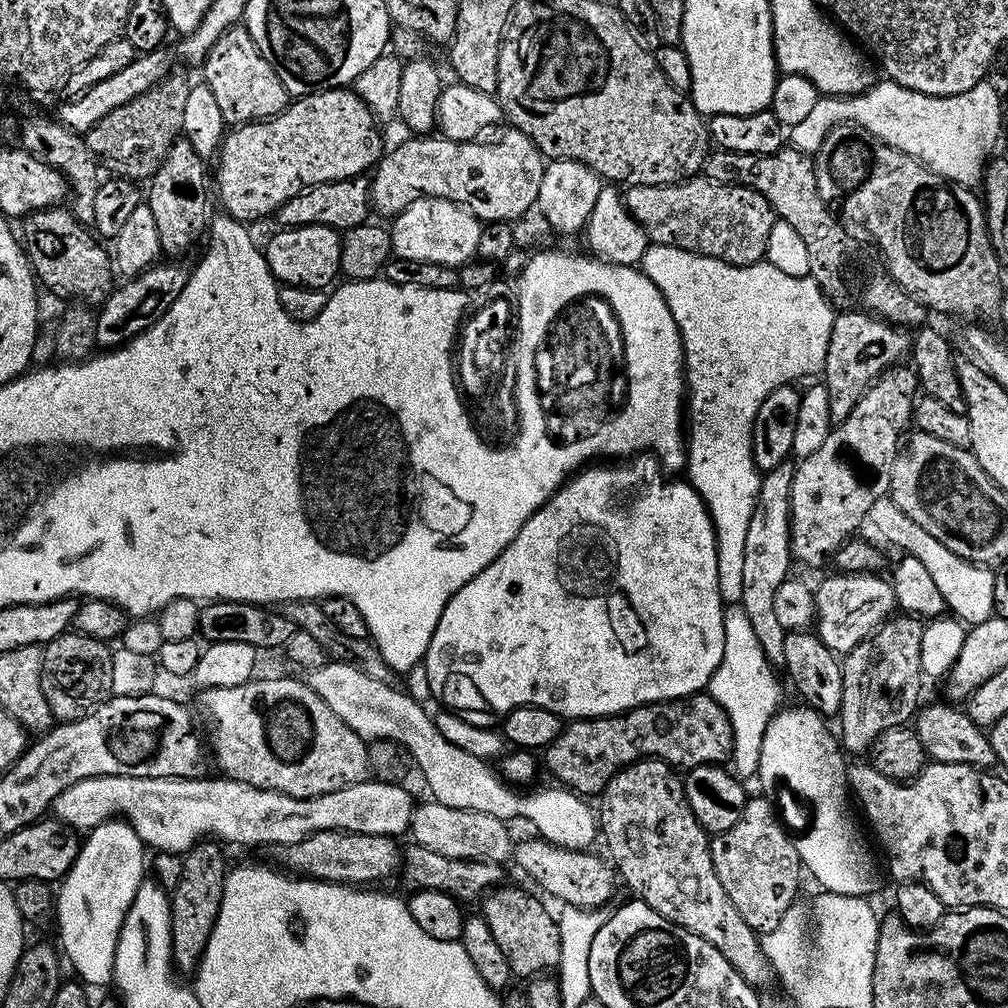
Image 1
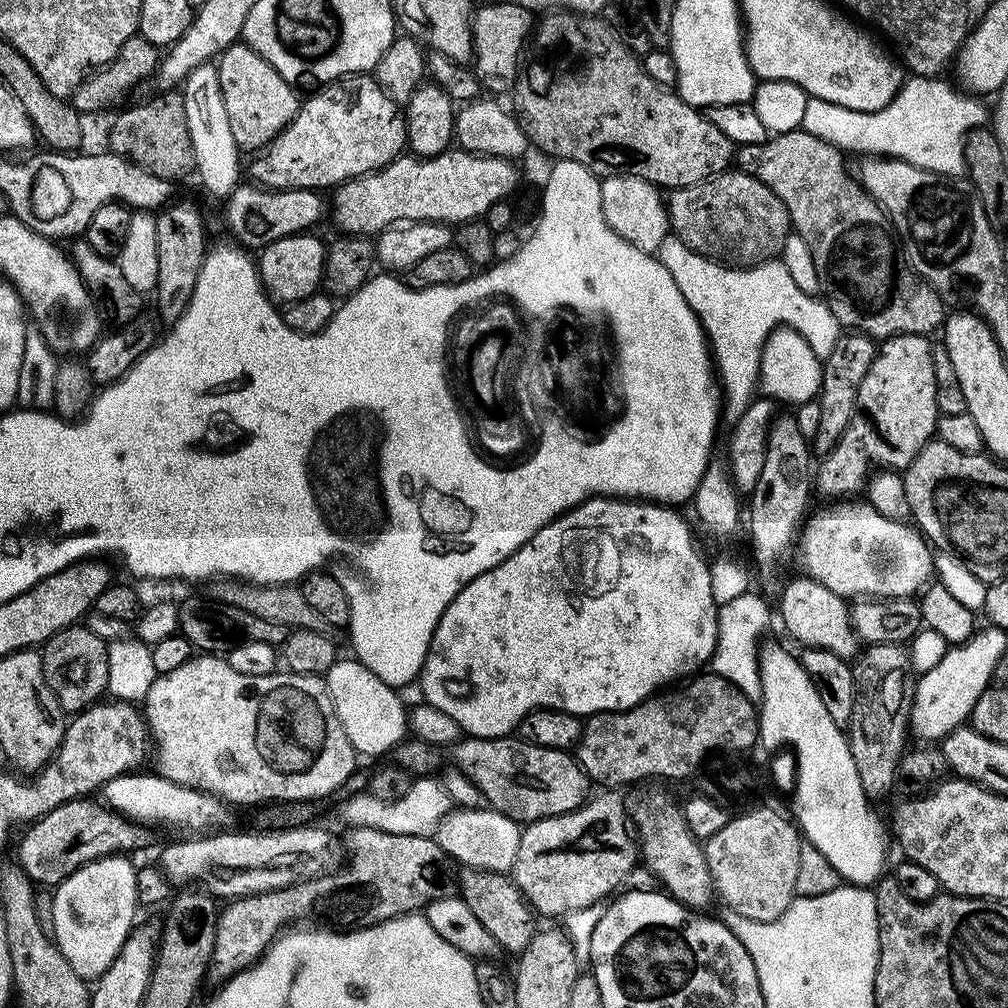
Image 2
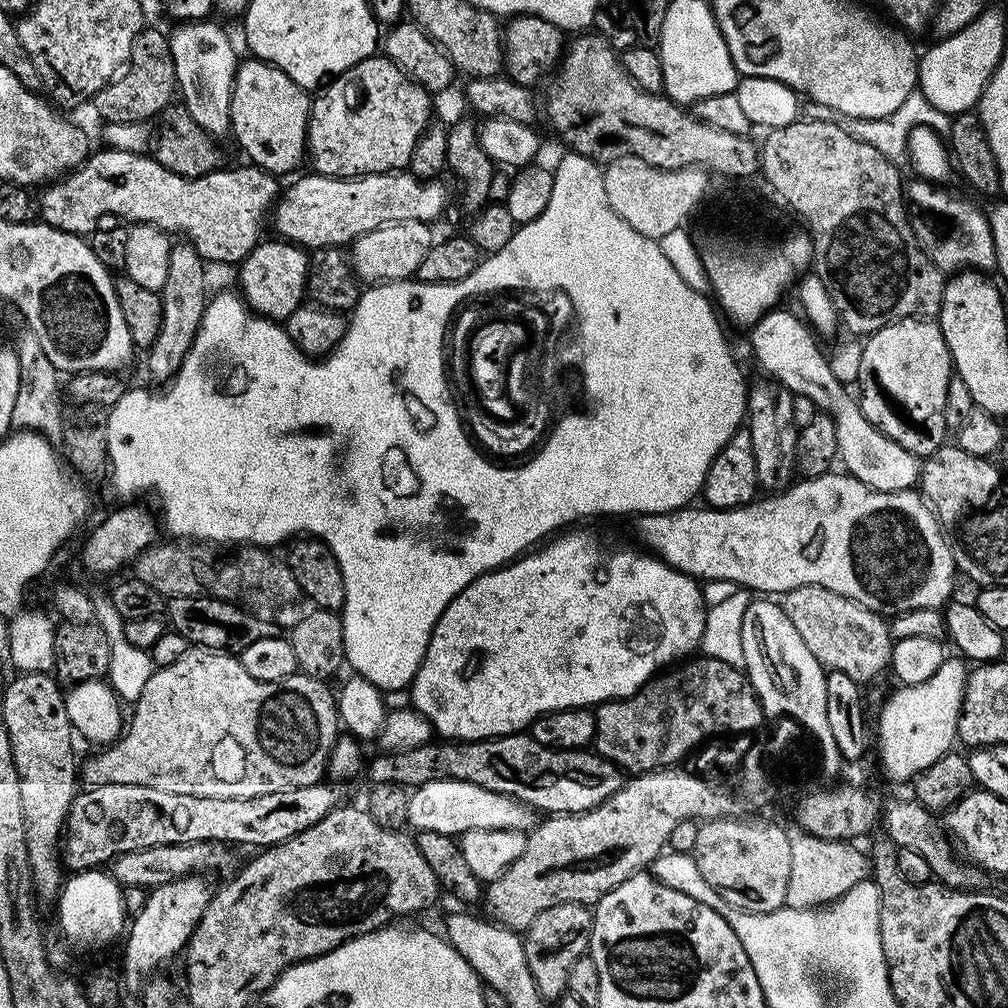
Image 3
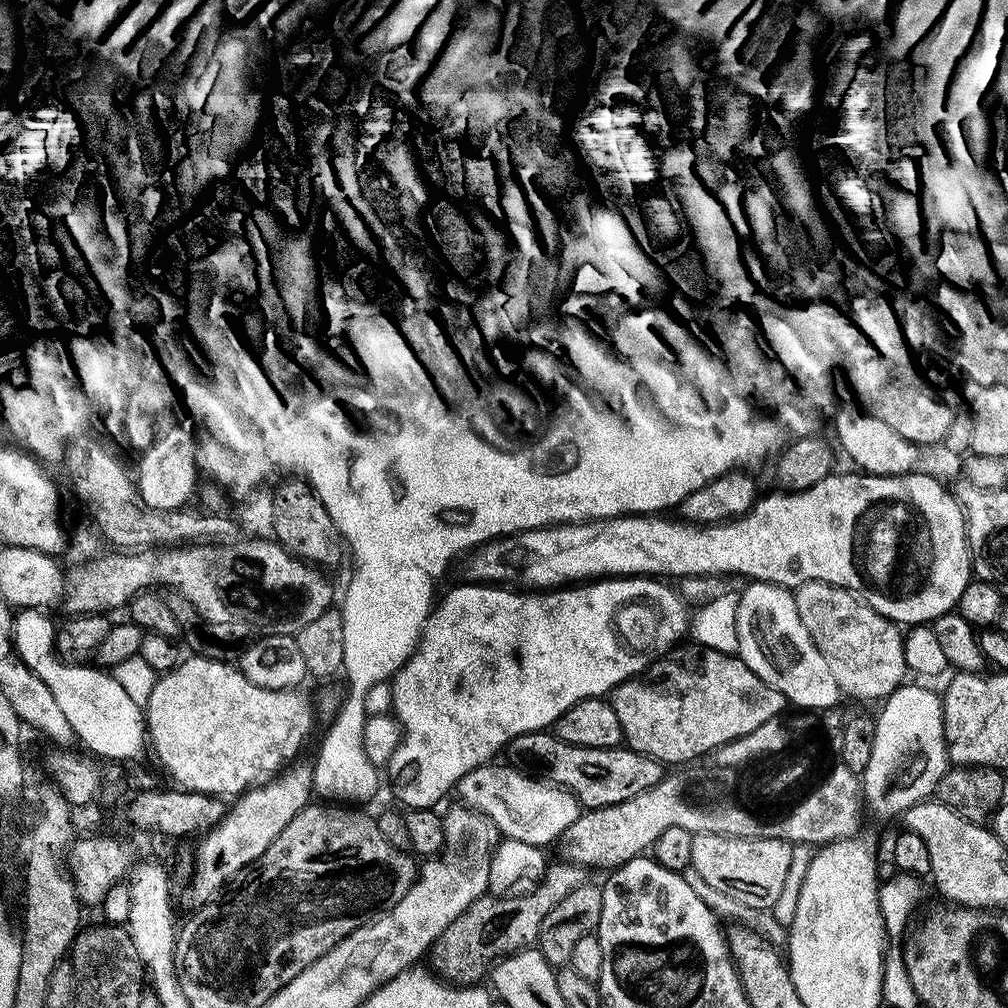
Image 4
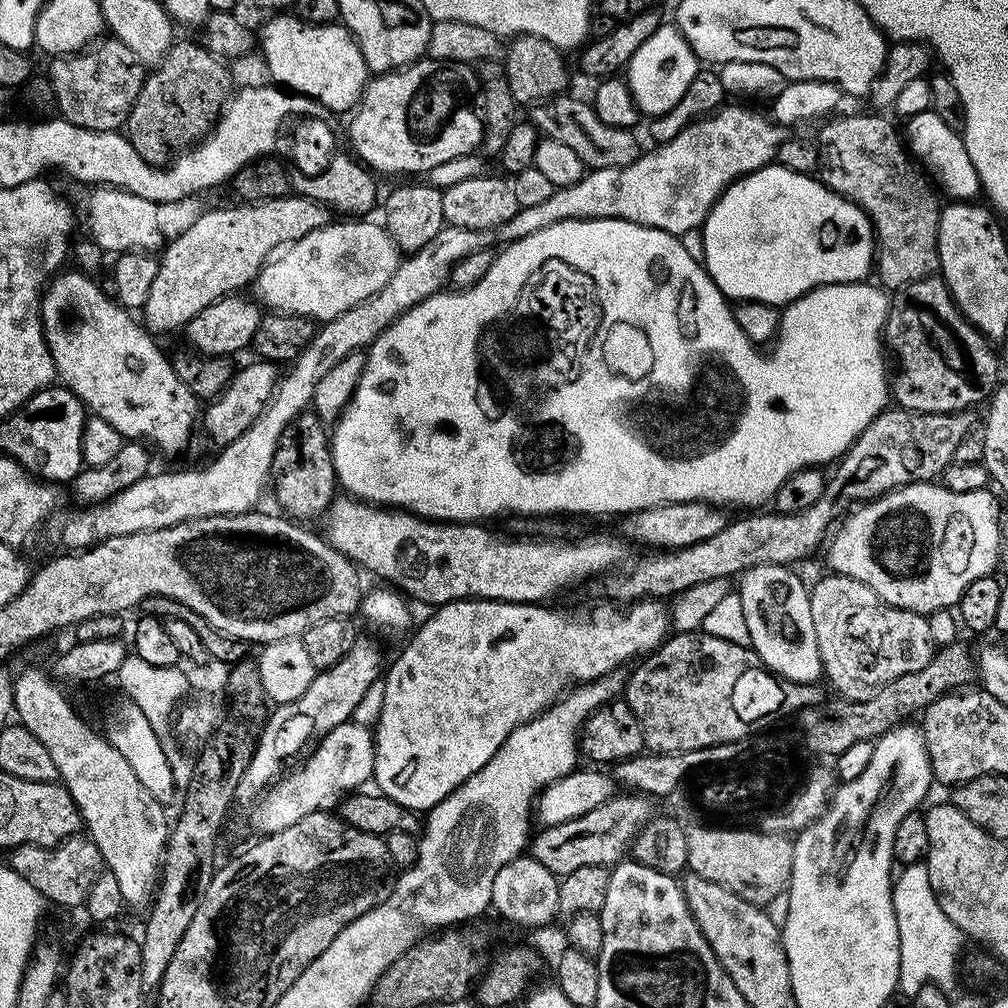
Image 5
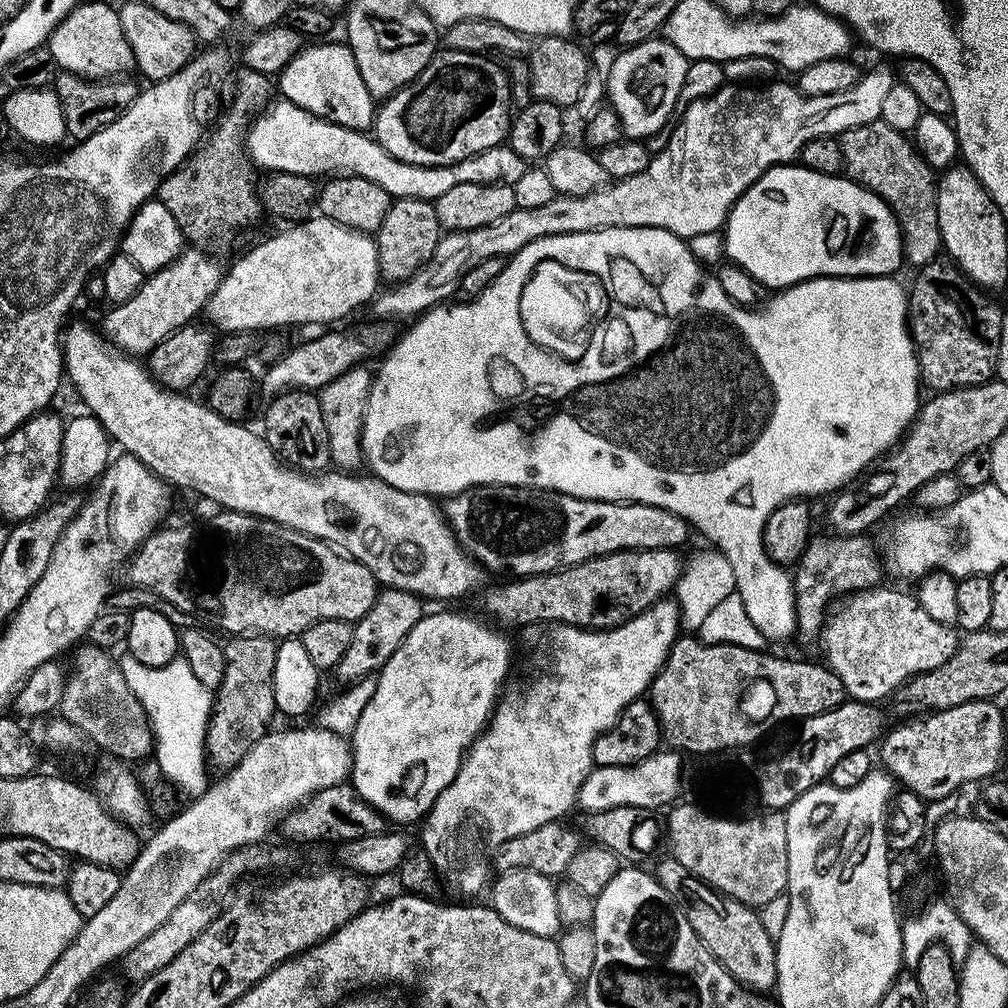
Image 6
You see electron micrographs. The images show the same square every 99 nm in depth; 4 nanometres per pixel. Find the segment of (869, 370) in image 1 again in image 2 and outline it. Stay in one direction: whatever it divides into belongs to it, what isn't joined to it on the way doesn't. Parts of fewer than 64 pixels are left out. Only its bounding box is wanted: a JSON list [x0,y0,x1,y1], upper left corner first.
[814,330,878,454]

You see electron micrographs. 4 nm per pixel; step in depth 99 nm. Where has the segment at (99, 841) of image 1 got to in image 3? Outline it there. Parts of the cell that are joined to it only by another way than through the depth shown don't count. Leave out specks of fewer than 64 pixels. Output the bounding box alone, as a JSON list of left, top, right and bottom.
[58,870,125,948]

